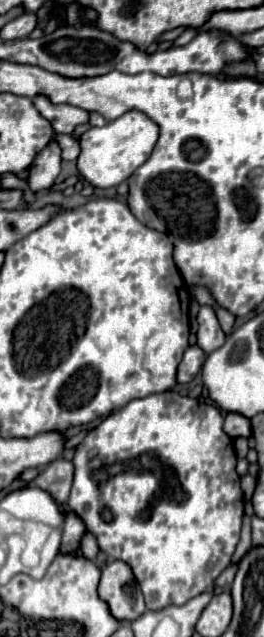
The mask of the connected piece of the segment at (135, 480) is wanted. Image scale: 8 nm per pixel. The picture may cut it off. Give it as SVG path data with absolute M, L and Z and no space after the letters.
M175 391L153 393L143 399L133 399L123 409L105 417L75 447L75 457L73 457L75 479L73 479L67 507L83 519L87 529L95 535L99 549L109 559L121 559L133 569L133 575L143 591L145 605L149 611L159 611L169 605L185 605L189 599L193 599L193 597L201 595L203 591L207 591L209 587L213 587L219 573L231 563L233 551L239 543L239 531L241 531L241 519L243 519L243 491L239 487L239 475L235 471L235 465L237 465L237 457L235 457L235 449L233 449L233 439L223 431L223 413L215 405L199 403L197 399L183 397Z

